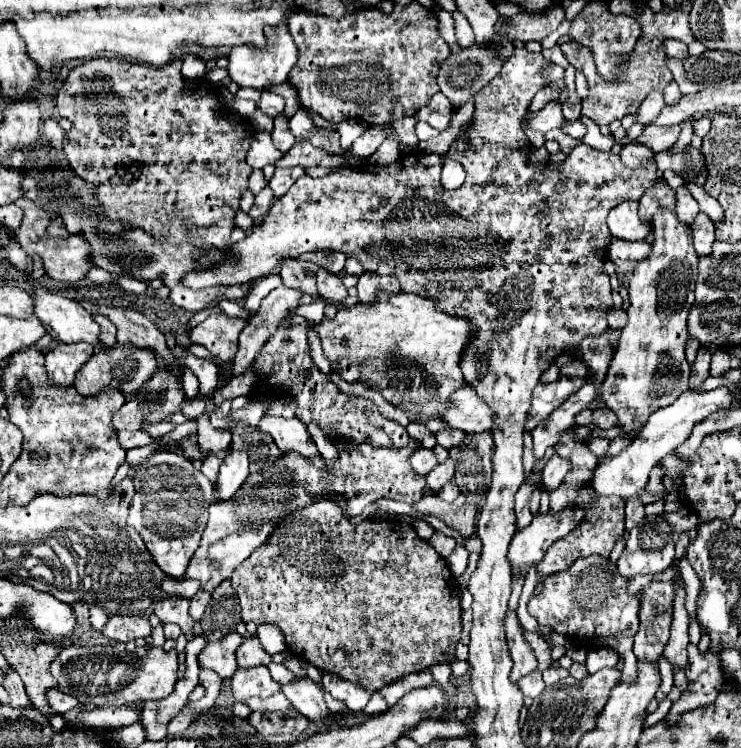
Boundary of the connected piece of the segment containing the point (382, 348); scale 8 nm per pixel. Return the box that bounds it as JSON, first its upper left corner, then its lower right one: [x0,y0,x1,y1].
[312,291,472,409]

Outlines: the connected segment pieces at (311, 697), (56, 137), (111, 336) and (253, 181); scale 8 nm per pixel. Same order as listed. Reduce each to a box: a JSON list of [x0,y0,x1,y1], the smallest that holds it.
[[282,679,328,723],[44,117,64,149],[94,315,116,347],[250,169,266,195]]

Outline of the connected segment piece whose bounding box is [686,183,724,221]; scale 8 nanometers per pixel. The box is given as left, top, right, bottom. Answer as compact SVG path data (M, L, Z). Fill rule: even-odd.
M686 183L686 187L688 187L690 193L694 195L694 199L698 201L700 209L702 209L702 211L712 219L712 221L724 217L724 211L722 211L720 203L718 203L714 197L710 197L702 187L698 187L698 185L694 185L694 183Z

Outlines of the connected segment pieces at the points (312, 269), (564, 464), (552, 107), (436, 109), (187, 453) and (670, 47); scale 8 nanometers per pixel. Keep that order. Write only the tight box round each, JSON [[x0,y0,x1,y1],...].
[[280,259,316,295],[542,455,570,491],[526,101,564,133],[414,93,454,131],[174,433,206,461],[664,39,688,59]]

